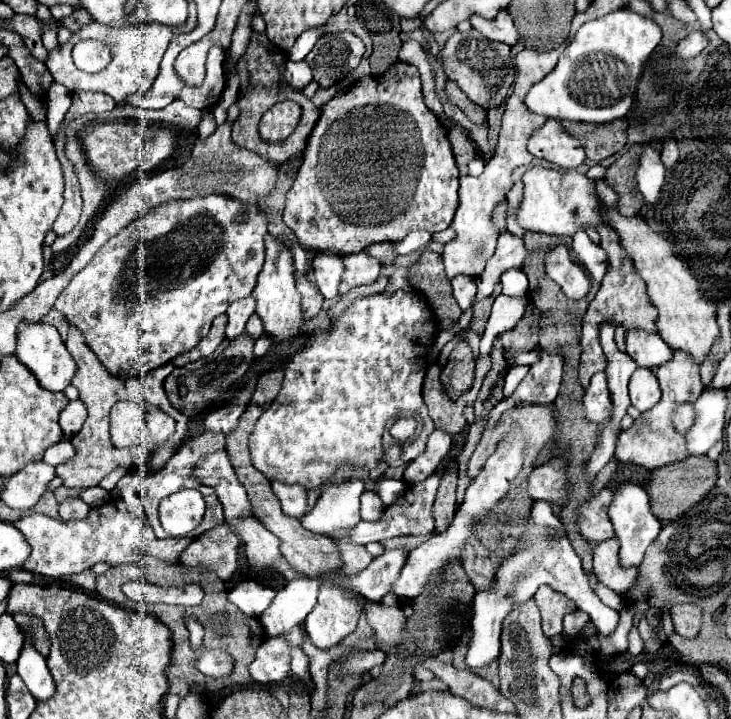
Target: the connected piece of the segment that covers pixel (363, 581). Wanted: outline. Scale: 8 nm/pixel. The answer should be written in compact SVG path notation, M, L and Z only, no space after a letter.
M388 550L378 558L374 558L360 574L344 576L342 586L352 588L354 592L366 596L372 602L380 602L396 582L406 562L406 556L408 550Z

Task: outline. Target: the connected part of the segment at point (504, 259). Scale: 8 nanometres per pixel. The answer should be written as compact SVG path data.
M504 230L498 238L498 246L496 246L494 256L486 264L484 274L476 278L478 294L475 296L472 308L482 298L486 298L494 292L494 286L498 284L502 272L506 272L510 268L522 268L524 258L526 258L526 248L524 248L522 238Z

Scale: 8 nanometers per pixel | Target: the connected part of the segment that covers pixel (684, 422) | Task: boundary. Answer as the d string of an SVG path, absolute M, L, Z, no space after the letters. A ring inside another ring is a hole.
M682 404L678 406L678 412L674 412L674 428L678 428L680 434L686 434L694 424L694 410L692 404Z

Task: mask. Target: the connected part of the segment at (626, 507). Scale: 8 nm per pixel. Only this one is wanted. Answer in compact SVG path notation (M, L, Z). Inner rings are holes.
M624 484L624 486L616 488L608 514L610 514L610 522L614 524L616 538L620 540L620 562L622 562L622 566L640 566L646 548L650 546L650 542L658 536L658 532L662 528L660 520L654 518L652 510L650 510L646 490L642 486L636 486L636 484Z

